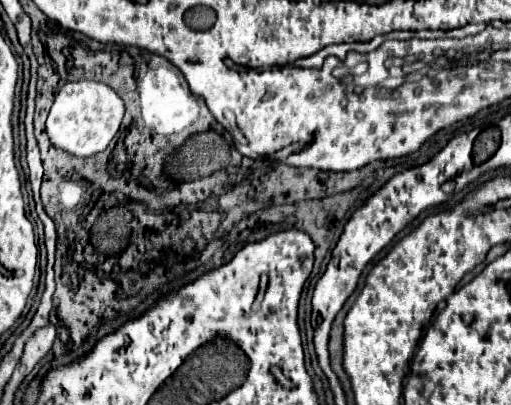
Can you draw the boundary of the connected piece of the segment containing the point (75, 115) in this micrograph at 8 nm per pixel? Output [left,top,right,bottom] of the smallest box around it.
[47,80,123,156]

